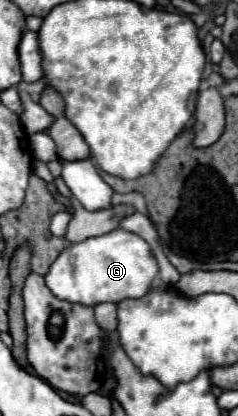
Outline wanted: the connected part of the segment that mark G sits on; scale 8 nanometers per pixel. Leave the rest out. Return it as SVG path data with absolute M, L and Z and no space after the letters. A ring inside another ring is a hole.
M114 229L64 249L44 275L46 287L62 301L94 307L106 301L124 301L144 297L158 275L158 263L150 245L136 233Z

